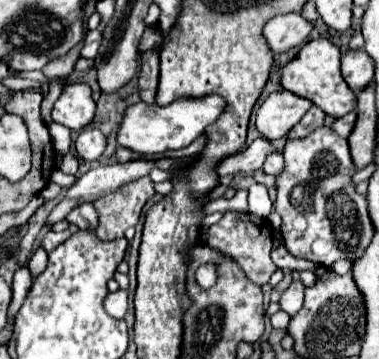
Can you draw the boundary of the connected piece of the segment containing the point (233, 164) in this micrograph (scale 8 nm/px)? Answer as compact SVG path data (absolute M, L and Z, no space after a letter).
M258 137L254 139L248 147L244 147L242 151L230 155L230 157L224 157L220 163L218 163L218 175L224 177L224 175L234 175L238 171L244 171L244 173L254 173L258 169L262 169L262 163L266 159L268 153L272 153L274 147L270 145L268 139L264 137Z

